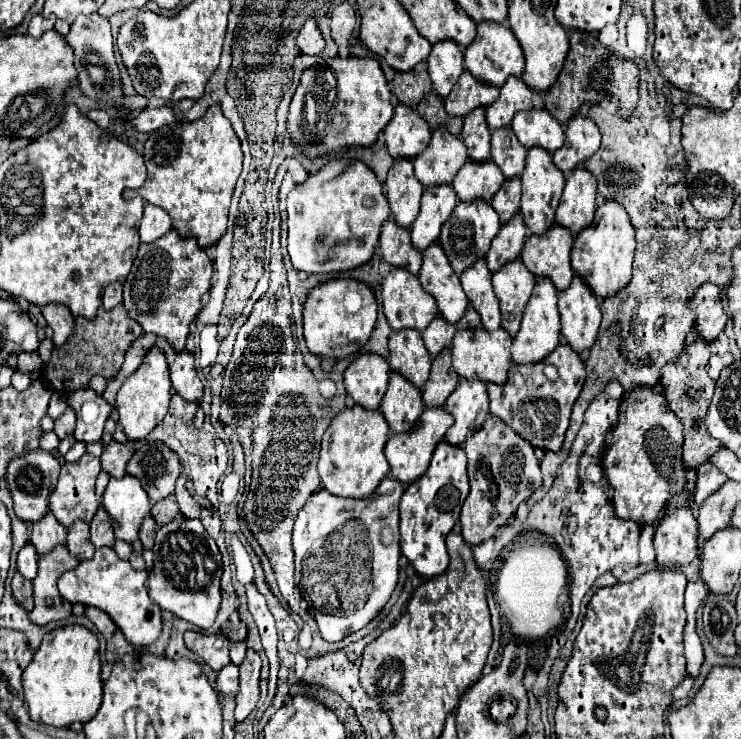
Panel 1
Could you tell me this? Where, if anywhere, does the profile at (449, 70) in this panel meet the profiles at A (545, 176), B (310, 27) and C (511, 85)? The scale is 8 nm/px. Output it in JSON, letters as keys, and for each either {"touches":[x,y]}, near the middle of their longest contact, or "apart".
{"A":"apart","B":"apart","C":"apart"}

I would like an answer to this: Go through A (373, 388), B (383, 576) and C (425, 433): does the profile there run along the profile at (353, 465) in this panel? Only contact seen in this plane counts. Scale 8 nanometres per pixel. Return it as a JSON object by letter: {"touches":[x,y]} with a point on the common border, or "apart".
{"A":{"touches":[367,408]},"B":{"touches":[353,497]},"C":{"touches":[385,455]}}

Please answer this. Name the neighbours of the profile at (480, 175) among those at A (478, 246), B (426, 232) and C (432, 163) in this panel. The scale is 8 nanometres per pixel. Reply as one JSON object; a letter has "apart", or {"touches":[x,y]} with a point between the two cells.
{"A":{"touches":[476,198]},"B":{"touches":[454,191]},"C":{"touches":[458,170]}}

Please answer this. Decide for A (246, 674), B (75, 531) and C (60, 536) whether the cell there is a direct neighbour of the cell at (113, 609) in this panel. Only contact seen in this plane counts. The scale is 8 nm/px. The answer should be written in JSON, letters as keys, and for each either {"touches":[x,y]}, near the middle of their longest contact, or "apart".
{"A":"apart","B":{"touches":[89,558]},"C":"apart"}

